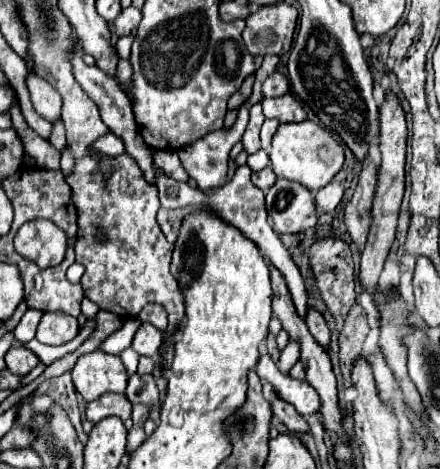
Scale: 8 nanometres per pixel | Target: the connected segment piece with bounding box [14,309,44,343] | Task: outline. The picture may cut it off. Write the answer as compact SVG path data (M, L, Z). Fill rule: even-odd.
M28 309L22 317L22 321L18 323L16 331L14 331L14 337L18 343L24 343L24 341L30 341L34 335L36 335L36 327L40 323L40 317L44 313L40 309Z

